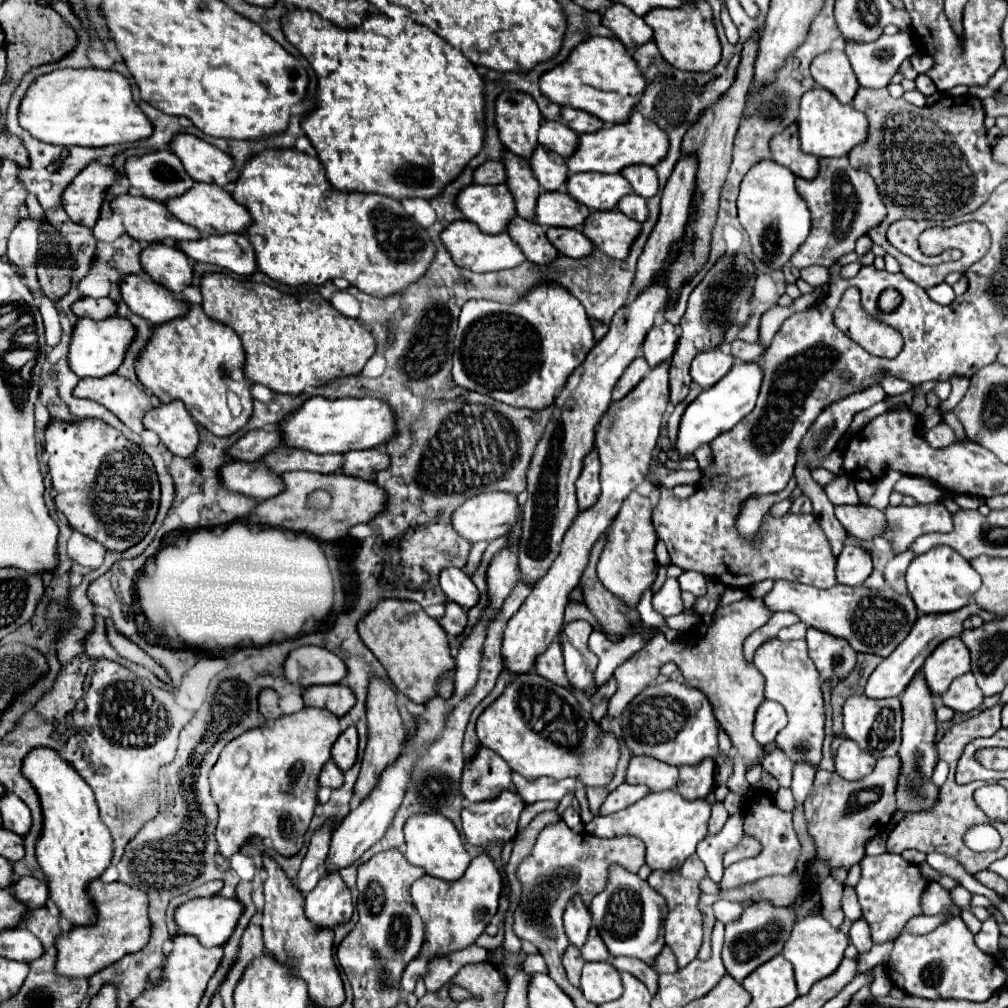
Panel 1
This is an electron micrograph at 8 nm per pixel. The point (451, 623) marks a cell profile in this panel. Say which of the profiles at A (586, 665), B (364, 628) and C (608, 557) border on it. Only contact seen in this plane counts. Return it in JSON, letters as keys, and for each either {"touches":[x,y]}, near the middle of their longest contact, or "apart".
{"A":"apart","B":{"touches":[442,628]},"C":"apart"}

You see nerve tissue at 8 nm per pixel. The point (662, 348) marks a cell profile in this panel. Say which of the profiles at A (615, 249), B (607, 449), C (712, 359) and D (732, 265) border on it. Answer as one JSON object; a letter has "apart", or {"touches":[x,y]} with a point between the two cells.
{"A":"apart","B":{"touches":[659,362]},"C":"apart","D":{"touches":[675,344]}}

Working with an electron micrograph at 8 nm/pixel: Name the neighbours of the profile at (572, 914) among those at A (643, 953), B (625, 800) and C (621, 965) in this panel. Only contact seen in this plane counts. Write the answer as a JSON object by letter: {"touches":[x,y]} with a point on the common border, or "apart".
{"A":{"touches":[590,914]},"B":"apart","C":"apart"}

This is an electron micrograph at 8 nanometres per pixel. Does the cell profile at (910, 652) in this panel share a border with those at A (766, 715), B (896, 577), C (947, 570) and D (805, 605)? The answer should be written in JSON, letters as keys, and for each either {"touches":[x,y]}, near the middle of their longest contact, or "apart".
{"A":"apart","B":"apart","C":{"touches":[947,612]},"D":{"touches":[904,639]}}

